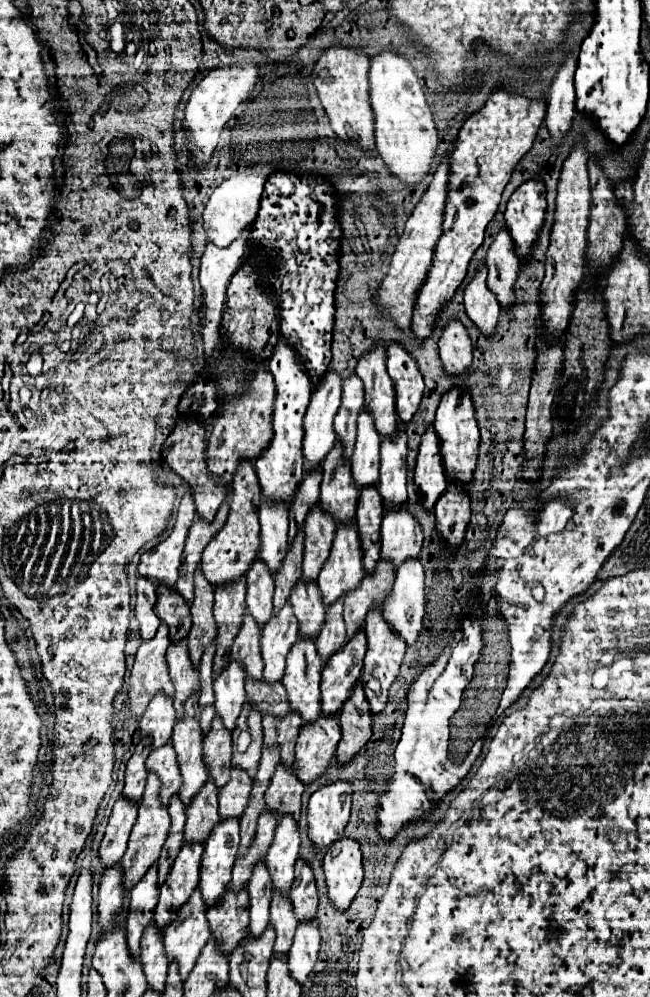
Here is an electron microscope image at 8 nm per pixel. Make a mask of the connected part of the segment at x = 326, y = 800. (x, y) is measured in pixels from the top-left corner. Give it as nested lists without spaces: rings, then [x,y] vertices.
[[[334,781],[310,795],[308,803],[308,835],[318,851],[344,837],[352,803],[350,781]]]

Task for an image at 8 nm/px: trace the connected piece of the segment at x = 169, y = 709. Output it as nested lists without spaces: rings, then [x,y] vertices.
[[[156,693],[140,719],[142,737],[152,737],[152,747],[162,747],[170,741],[172,727],[176,723],[174,699],[166,693]]]

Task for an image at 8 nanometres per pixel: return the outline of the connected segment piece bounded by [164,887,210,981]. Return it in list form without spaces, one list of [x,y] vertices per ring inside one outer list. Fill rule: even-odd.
[[[196,887],[190,895],[190,901],[178,909],[178,917],[174,925],[166,925],[164,929],[164,945],[168,961],[176,959],[180,965],[182,981],[186,981],[192,971],[202,947],[210,937],[210,927],[206,921],[206,903],[202,901],[202,893]]]

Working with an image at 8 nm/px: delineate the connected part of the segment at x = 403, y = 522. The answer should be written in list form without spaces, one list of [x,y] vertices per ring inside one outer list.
[[[408,503],[386,507],[380,537],[382,557],[392,559],[394,565],[400,565],[408,557],[418,557],[422,547],[422,529],[408,509]]]

